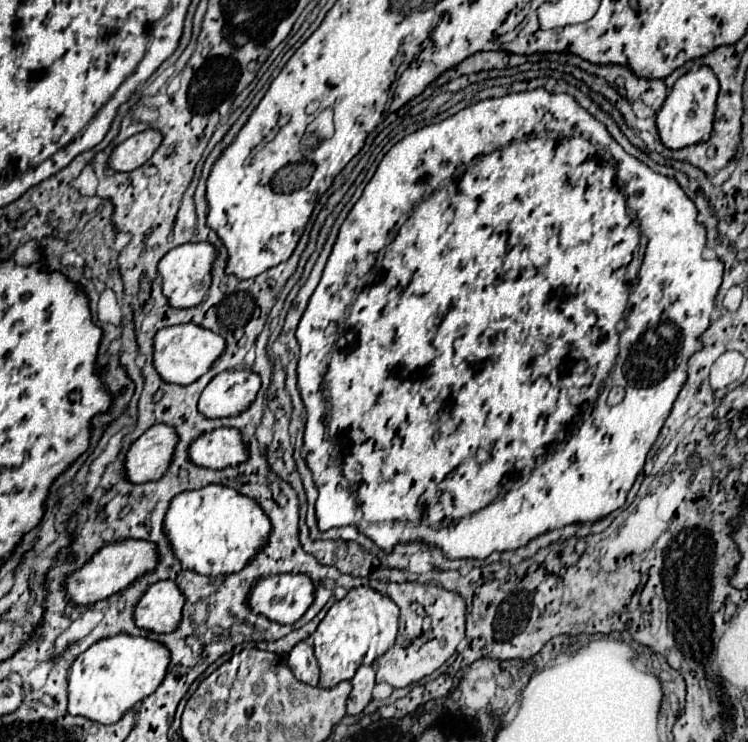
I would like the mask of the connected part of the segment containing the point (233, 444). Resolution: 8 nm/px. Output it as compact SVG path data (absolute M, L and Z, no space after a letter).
M220 427L202 433L188 447L188 457L194 465L222 469L234 463L242 463L242 459L246 459L246 451L242 451L242 435L238 435L238 429Z

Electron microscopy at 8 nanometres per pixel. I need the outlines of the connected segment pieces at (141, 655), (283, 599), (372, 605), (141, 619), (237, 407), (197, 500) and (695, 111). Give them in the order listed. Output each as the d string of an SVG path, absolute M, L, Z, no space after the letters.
M118 633L104 637L80 653L68 671L68 713L98 723L116 723L128 709L158 689L170 663L168 649L146 637Z
M268 575L258 579L246 603L258 615L276 623L296 623L314 601L314 585L306 575Z
M370 587L350 589L344 599L336 601L330 607L326 617L320 621L318 629L312 633L312 641L314 641L312 647L314 647L316 659L318 659L318 667L320 667L320 685L324 689L330 689L344 679L352 679L360 665L371 665L377 657L382 656L394 645L396 633L398 633L398 605L392 599L384 597L382 593L378 593Z
M158 581L138 599L134 607L134 621L140 629L154 633L170 633L182 619L182 593L176 583Z
M248 369L218 373L202 391L198 411L206 417L226 417L244 411L260 389L260 377Z
M210 483L202 489L178 493L170 501L162 529L184 569L218 577L240 571L250 559L254 559L254 551L266 545L270 519L266 519L266 513L250 497L238 495L226 485Z
M700 67L696 71L684 73L674 87L670 89L664 105L656 115L656 125L662 143L668 149L688 147L690 143L702 143L702 139L710 139L710 127L714 123L714 107L718 97L718 79L710 67Z

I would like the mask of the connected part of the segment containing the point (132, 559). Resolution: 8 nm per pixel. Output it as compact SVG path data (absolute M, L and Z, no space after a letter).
M124 539L104 545L90 557L88 563L84 563L80 569L72 571L66 577L66 601L76 607L94 605L96 601L108 599L110 595L124 591L134 579L138 579L138 575L142 575L142 571L150 571L150 567L154 567L154 543Z

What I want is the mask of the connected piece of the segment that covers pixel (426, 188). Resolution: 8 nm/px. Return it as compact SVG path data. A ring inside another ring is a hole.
M540 87L532 91L520 91L520 93L508 93L504 97L484 99L470 107L464 107L462 111L458 111L456 115L440 123L426 125L410 133L402 141L398 141L384 155L374 177L362 191L362 197L356 201L346 221L342 223L334 249L322 271L320 283L314 289L296 329L296 339L300 345L300 359L296 369L298 389L306 407L306 429L304 429L304 443L300 453L306 465L310 467L314 485L318 489L316 519L318 519L320 531L352 525L358 527L366 537L370 537L386 553L392 553L398 543L424 541L442 549L444 557L448 559L486 559L494 551L502 553L502 551L514 551L518 547L524 547L530 539L544 535L546 531L560 529L566 525L592 525L608 517L616 509L620 509L626 503L626 495L632 489L636 477L642 473L646 455L652 443L656 441L664 421L668 419L682 385L686 383L688 359L704 347L700 337L710 327L710 313L712 313L712 307L716 305L716 293L722 285L724 263L720 259L702 257L702 251L706 247L706 227L698 223L696 217L698 217L698 209L694 201L684 193L684 189L678 185L674 177L664 177L660 173L654 173L648 165L628 155L612 139L606 127L598 119L594 119L584 107L580 107L580 103L568 93L550 93L548 89ZM590 143L598 145L600 163L612 169L614 179L610 179L610 183L598 183L598 175L594 175L594 187L590 187L590 151L586 151ZM640 235L648 237L648 245L646 245L644 261L638 273ZM632 283L636 283L634 307L630 315L626 315ZM330 323L336 323L336 327L338 325L342 327L338 335L326 333ZM500 323L502 323L500 327L502 331L492 333L490 331L492 325L500 325ZM620 333L622 333L622 351L618 347ZM324 381L326 381L326 393L328 393L328 405L330 405L328 407L328 439L336 451L336 463L340 467L338 469L340 473L328 471L330 443L324 441L324 435L326 435L326 417L324 417L326 395L322 387ZM614 385L624 387L626 397L616 407L608 407L606 397ZM510 409L518 411L514 413L514 419L510 419ZM588 409L592 413L588 419L584 419Z

